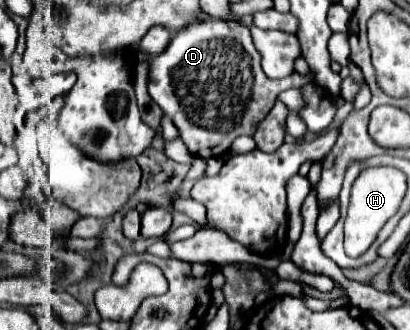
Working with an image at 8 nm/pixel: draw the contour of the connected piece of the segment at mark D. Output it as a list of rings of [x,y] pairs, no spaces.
[[[234,20],[188,24],[170,38],[170,44],[160,54],[142,52],[140,44],[132,44],[132,50],[136,62],[148,66],[148,94],[172,118],[190,154],[198,158],[226,154],[238,136],[256,132],[258,122],[270,112],[282,90],[314,82],[312,70],[306,76],[292,72],[286,78],[270,80],[260,68],[250,28]]]

